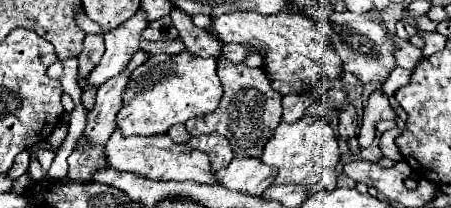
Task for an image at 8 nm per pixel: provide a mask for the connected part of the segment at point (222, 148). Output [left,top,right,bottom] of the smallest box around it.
[187,133,233,171]

